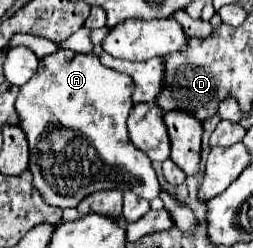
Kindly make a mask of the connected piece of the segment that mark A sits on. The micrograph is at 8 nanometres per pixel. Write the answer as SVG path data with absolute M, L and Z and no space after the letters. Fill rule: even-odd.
M56 51L40 59L36 75L28 81L28 85L22 85L18 91L16 113L20 117L20 129L26 133L30 147L30 171L34 175L32 187L42 195L44 203L68 209L76 207L76 203L84 197L104 189L130 189L146 201L152 201L162 193L150 159L132 145L126 131L128 111L134 105L130 99L132 91L132 79L104 67L96 55Z

